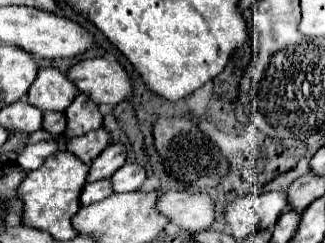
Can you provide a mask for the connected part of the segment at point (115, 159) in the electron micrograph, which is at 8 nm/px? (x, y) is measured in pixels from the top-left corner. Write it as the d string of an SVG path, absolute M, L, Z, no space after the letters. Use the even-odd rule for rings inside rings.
M110 144L110 146L108 146L106 150L102 150L102 154L92 162L86 182L98 182L98 180L110 178L124 162L126 162L124 146L120 146L120 144Z

